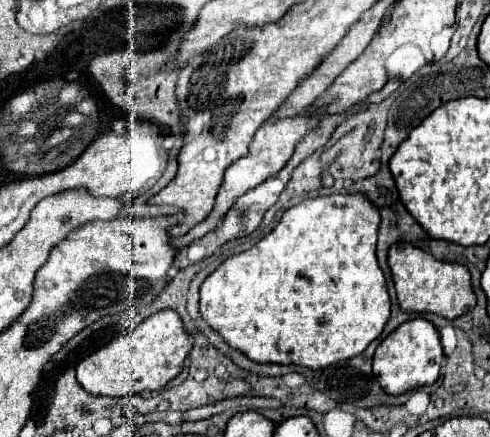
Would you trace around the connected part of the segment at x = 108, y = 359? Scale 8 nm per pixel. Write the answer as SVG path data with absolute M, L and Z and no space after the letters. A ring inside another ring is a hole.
M164 309L80 361L76 367L76 377L92 395L122 397L142 391L156 391L180 375L192 343L192 335L184 327L182 317L174 309Z

